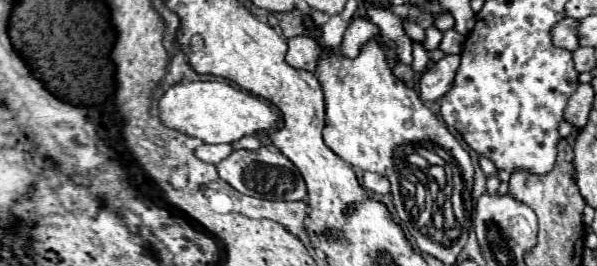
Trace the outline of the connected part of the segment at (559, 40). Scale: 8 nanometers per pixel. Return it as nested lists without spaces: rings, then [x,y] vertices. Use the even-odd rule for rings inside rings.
[[[565,17],[561,19],[559,23],[553,25],[551,29],[551,41],[555,47],[561,47],[561,49],[567,49],[567,51],[573,51],[579,47],[577,39],[575,39],[575,23],[571,17]]]

